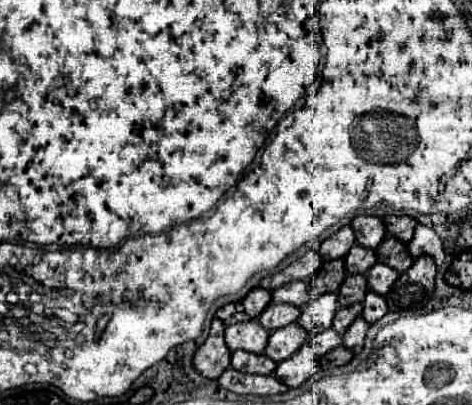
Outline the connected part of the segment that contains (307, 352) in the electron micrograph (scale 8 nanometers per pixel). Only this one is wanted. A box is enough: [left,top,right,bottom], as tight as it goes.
[274,343,318,387]

